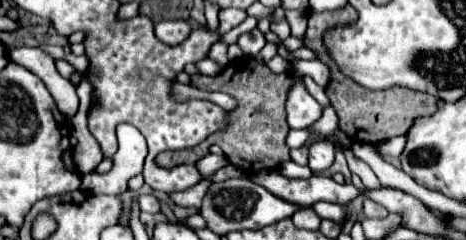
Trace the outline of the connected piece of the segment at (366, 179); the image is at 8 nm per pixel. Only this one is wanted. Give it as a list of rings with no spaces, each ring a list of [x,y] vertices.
[[[349,148],[349,150],[345,150],[345,156],[347,156],[349,170],[351,170],[351,172],[355,172],[355,174],[361,178],[363,186],[369,186],[369,188],[377,188],[377,186],[381,186],[381,184],[379,184],[379,180],[377,180],[377,176],[375,176],[375,174],[373,174],[373,170],[369,168],[369,164],[365,164],[363,160],[359,160],[359,158],[353,154],[353,150],[351,150],[351,148]]]

